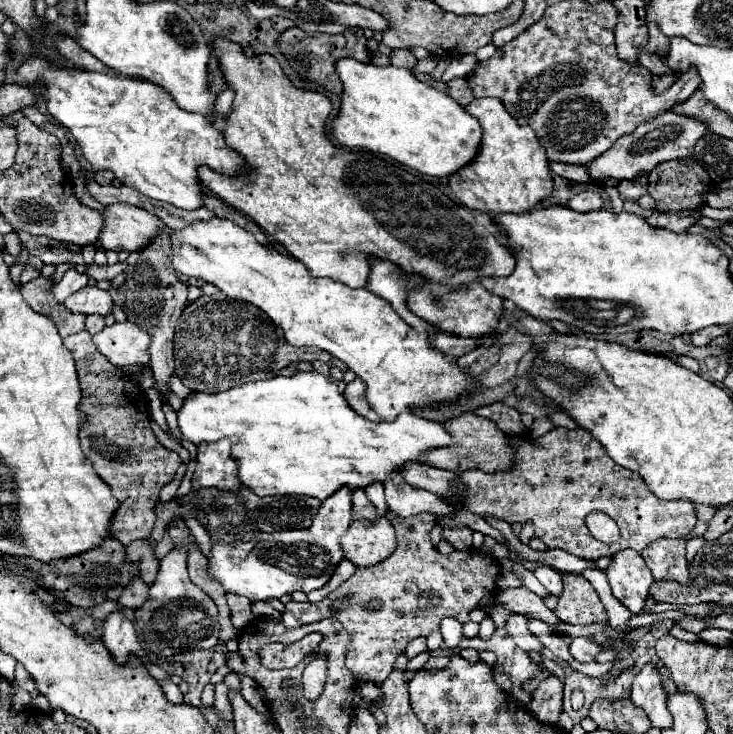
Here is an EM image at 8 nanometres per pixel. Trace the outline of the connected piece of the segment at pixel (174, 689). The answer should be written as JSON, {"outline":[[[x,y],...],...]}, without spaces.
{"outline":[[[160,680],[158,684],[160,684],[160,690],[164,692],[166,700],[170,700],[172,704],[182,704],[184,702],[184,696],[182,696],[182,692],[176,684],[172,684],[170,680]]]}

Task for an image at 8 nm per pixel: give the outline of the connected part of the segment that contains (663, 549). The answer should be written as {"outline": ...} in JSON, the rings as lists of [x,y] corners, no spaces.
{"outline":[[[654,540],[642,550],[642,558],[646,560],[648,568],[652,570],[652,576],[656,582],[660,580],[672,580],[678,584],[692,584],[694,578],[690,576],[690,570],[686,566],[684,556],[684,540]]]}

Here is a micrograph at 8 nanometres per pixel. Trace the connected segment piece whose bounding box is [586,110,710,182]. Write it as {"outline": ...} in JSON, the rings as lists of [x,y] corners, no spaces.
{"outline":[[[662,112],[656,118],[640,124],[634,132],[618,138],[610,150],[606,150],[602,156],[592,160],[586,168],[588,174],[594,180],[604,180],[606,176],[612,176],[616,180],[636,180],[648,172],[652,172],[658,164],[674,160],[674,158],[688,158],[694,152],[694,144],[706,136],[710,130],[706,124],[692,116],[682,116],[674,112]]]}

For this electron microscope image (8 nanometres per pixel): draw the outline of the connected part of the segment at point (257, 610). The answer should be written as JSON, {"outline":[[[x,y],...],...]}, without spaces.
{"outline":[[[256,601],[251,604],[255,618],[266,618],[280,621],[281,613],[275,610],[267,601]]]}

